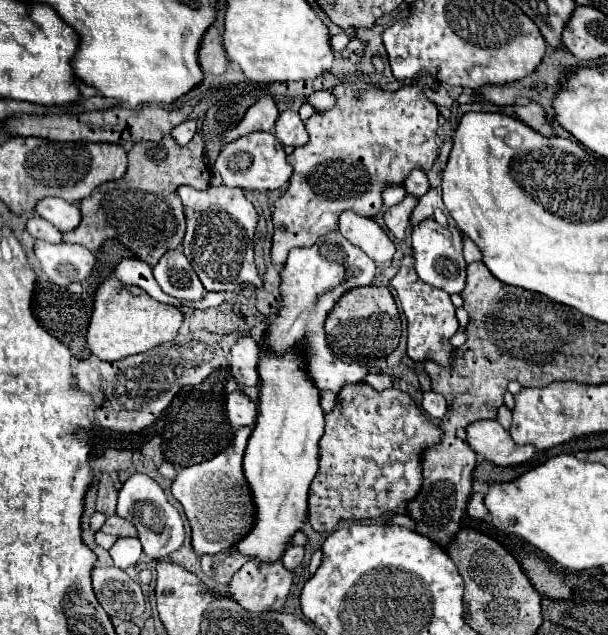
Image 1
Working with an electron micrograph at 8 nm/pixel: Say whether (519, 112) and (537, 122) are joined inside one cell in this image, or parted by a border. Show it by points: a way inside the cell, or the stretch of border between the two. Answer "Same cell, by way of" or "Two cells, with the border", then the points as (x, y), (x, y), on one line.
Same cell, by way of (528, 114)

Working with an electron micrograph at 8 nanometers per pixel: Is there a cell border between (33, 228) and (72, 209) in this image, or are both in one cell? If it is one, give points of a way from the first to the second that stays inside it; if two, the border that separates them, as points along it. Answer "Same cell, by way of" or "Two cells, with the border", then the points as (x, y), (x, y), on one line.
Two cells, with the border (35, 214), (51, 222), (51, 224), (53, 224), (53, 226), (55, 226), (55, 228), (57, 228), (57, 230), (60, 230), (62, 233)

